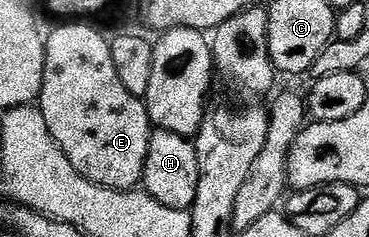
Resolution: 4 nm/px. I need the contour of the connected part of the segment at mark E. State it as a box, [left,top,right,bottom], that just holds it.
[39,21,154,191]

